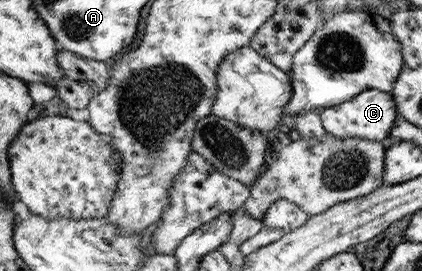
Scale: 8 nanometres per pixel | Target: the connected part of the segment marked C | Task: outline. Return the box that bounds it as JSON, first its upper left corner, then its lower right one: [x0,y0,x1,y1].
[320,90,398,142]

